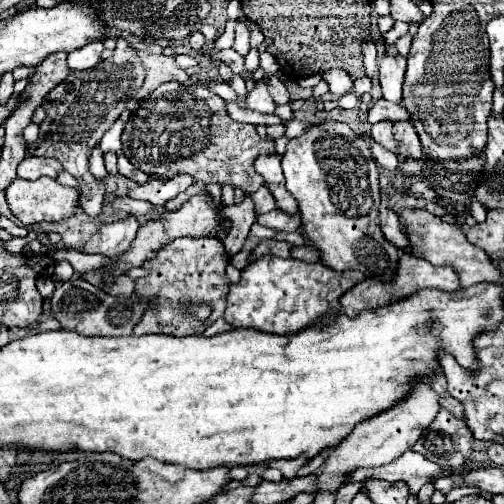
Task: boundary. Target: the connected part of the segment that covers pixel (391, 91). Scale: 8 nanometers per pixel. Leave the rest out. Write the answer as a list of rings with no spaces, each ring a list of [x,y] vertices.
[[[380,58],[380,86],[386,100],[402,104],[402,86],[404,86],[406,58]]]

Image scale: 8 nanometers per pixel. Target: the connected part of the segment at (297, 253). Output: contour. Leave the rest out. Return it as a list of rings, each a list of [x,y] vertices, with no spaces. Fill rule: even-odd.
[[[304,244],[304,246],[292,246],[290,252],[294,258],[306,260],[306,262],[318,262],[320,260],[320,252],[312,246],[312,244]]]

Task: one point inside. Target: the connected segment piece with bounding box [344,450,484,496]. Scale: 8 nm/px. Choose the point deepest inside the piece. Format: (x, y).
(412, 468)

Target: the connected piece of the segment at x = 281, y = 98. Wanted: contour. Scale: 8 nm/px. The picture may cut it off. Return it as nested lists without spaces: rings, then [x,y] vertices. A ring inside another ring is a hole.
[[[278,72],[268,74],[266,76],[266,84],[268,84],[268,92],[276,100],[276,104],[288,104],[288,92],[286,92],[282,80],[278,78]]]

